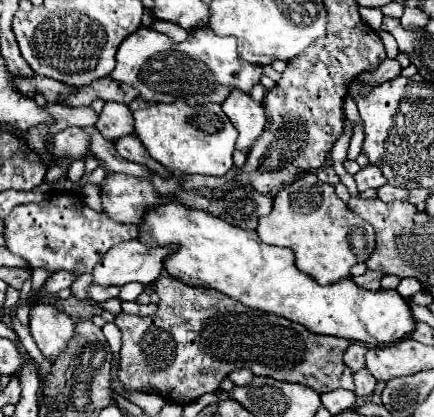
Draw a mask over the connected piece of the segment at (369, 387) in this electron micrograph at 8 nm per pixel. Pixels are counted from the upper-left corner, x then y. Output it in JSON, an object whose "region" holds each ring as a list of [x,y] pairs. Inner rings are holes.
{"region":[[[359,370],[353,374],[353,380],[355,380],[355,394],[359,398],[365,398],[365,396],[371,396],[371,392],[375,390],[375,378],[371,378],[371,374],[367,374],[367,370]]]}

